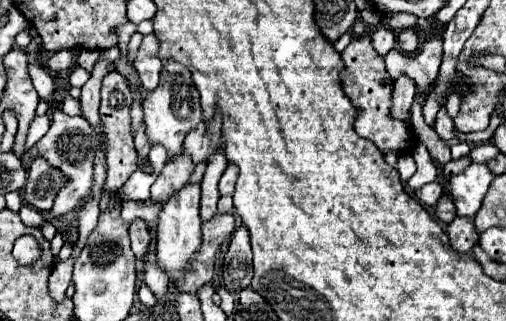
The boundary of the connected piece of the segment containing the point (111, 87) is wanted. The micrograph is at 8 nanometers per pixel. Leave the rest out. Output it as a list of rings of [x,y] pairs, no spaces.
[[[109,72],[103,82],[101,82],[101,120],[103,120],[103,128],[105,128],[105,136],[107,136],[107,180],[105,180],[105,190],[107,192],[117,192],[127,178],[137,170],[137,152],[133,146],[133,132],[131,132],[131,90],[125,84],[125,76],[121,76],[119,72]]]

